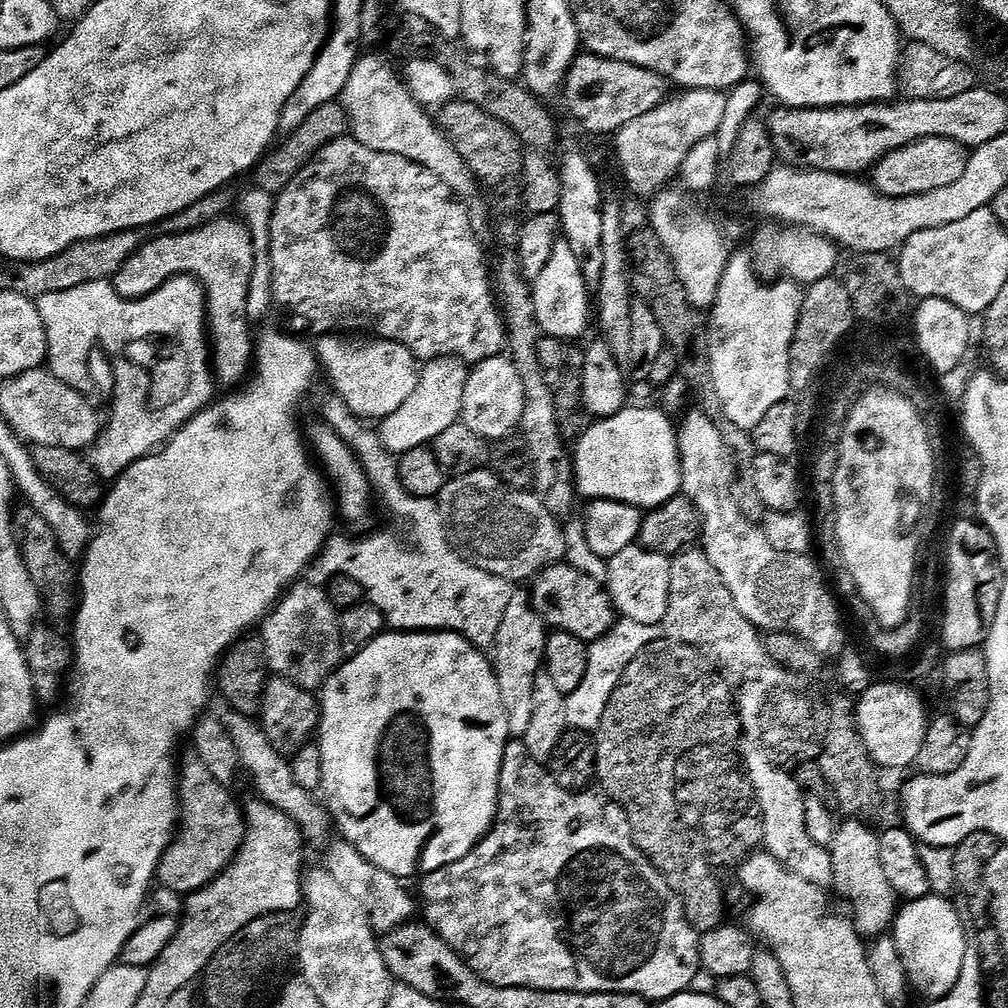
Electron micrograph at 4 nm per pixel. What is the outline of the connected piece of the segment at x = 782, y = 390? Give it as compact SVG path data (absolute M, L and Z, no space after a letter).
M747 251L729 255L707 325L720 410L732 428L756 428L773 406L789 399L790 346L803 301L804 292L797 281L765 282L757 276Z

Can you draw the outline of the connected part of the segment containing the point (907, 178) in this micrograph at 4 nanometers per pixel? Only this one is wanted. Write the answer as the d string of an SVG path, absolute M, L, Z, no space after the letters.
M927 137L882 157L871 169L870 180L876 191L884 196L917 196L930 190L942 190L942 186L951 186L962 178L969 155L969 149L958 141Z

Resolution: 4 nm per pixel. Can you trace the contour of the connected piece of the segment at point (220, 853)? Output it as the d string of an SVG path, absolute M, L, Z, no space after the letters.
M189 755L189 760L179 765L178 768L178 795L180 797L180 814L176 835L168 849L160 856L160 865L156 867L156 880L159 887L169 888L171 892L177 892L181 898L187 898L193 892L210 886L210 882L217 880L227 868L232 865L232 859L240 850L240 844L244 841L246 816L242 811L242 804L231 796L229 785L218 782L210 770L206 770L206 762L202 762L196 755Z

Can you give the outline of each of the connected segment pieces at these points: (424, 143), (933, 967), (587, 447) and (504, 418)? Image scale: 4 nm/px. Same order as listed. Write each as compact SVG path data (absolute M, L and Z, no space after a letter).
M361 55L354 70L350 70L350 82L342 97L344 112L348 116L351 135L363 144L371 144L386 154L398 154L418 162L426 170L435 172L451 190L453 196L469 202L476 196L478 181L472 175L462 154L454 150L448 137L440 131L437 121L409 94L404 82L384 60L376 56Z
M929 894L920 900L909 900L897 911L890 936L895 940L908 983L928 1002L946 998L962 974L966 946L970 936L964 933L964 924L956 913L951 899Z
M625 406L618 414L596 420L584 432L584 437L574 444L574 471L576 491L585 501L613 500L628 504L631 508L651 510L661 508L675 496L681 495L682 466L680 465L680 445L678 428L671 424L669 413L656 408L632 408Z
M501 354L483 360L468 373L466 394L462 394L462 410L460 419L474 434L489 442L504 442L513 431L519 429L520 419L524 413L524 391L522 378L518 378L518 370L507 355Z

